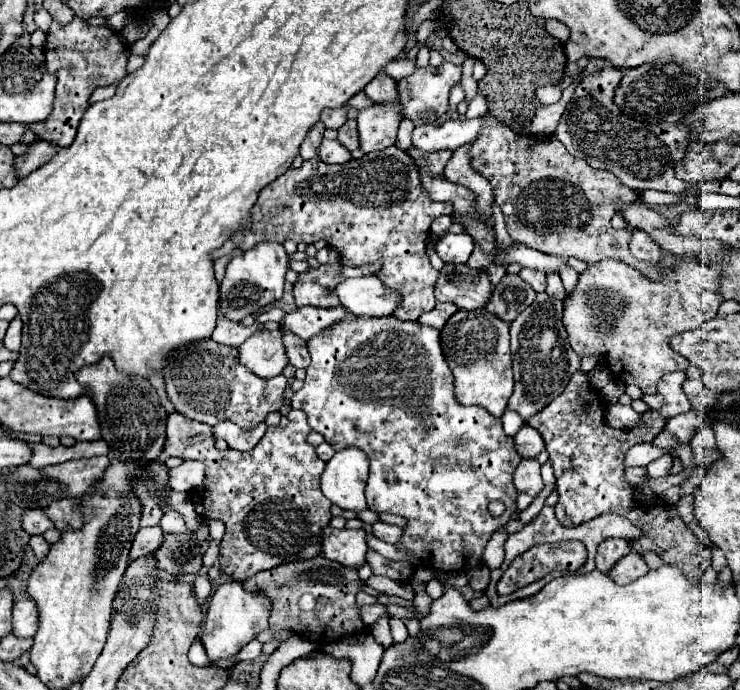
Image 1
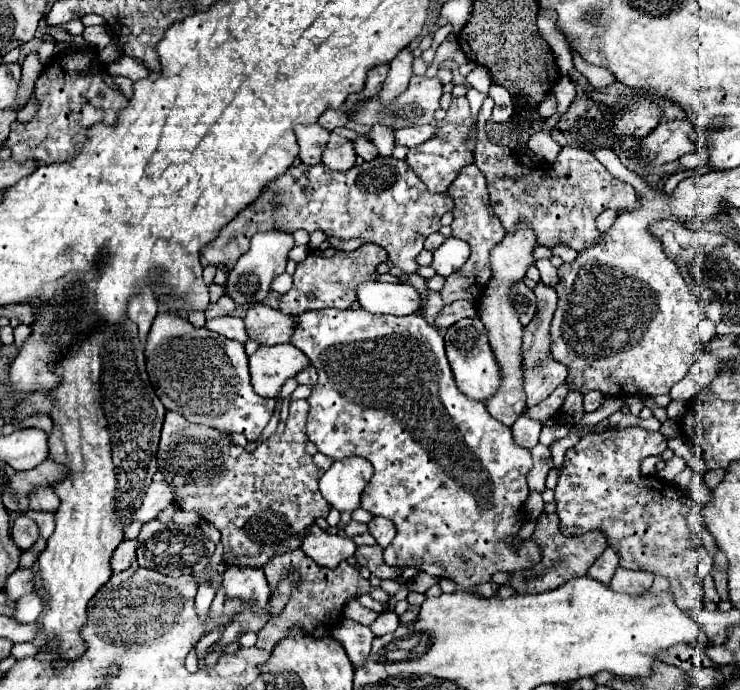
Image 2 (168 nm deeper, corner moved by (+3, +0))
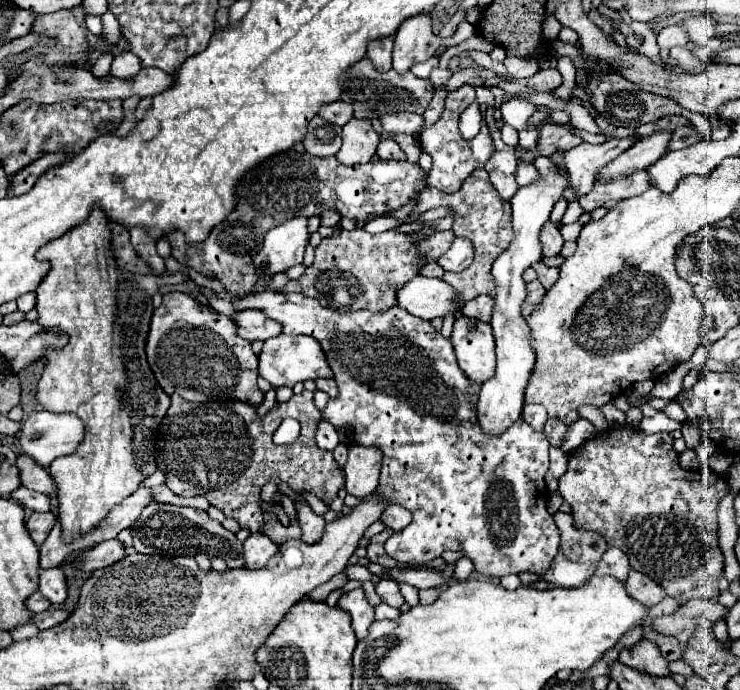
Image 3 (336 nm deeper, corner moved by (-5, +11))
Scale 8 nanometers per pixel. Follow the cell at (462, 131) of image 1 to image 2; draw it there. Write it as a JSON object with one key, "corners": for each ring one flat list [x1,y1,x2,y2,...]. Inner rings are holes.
{"corners":[[434,124,402,128,402,130,396,130,396,144,408,146,408,148,416,148,416,146,424,144,426,140,430,140,432,136,436,136,436,132,438,132,438,128]]}

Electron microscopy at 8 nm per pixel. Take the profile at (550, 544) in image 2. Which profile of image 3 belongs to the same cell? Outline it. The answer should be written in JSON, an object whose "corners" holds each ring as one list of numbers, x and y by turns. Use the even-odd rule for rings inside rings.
{"corners":[[558,511,554,517,556,517,556,525,560,529,560,549,558,549,558,555,556,555,554,563,542,575,542,579,552,583,554,587,580,587,594,575,604,551,608,549,608,545,598,533,584,533,584,531,576,529,572,525,572,517,570,515]]}

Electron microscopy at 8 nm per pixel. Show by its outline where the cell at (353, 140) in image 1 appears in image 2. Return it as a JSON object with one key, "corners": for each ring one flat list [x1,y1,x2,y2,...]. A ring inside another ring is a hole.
{"corners":[[360,134,360,136,354,140,354,150,356,150,356,154,358,154,360,158,364,158,364,160,372,160,374,156,378,156,376,146,374,146,364,134]]}

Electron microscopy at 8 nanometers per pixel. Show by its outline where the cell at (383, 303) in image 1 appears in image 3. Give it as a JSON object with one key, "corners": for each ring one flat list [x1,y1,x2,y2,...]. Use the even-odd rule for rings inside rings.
{"corners":[[418,275,400,289,398,305,420,319,432,321,436,317,446,317,448,313,456,315,464,303,456,301,456,291,442,279]]}

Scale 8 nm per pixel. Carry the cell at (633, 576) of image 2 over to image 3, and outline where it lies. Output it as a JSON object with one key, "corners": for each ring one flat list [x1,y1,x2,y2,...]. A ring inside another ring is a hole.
{"corners":[[630,571,624,587,632,599,636,599,638,603,642,603,646,607,656,605,666,597,666,593,664,593,664,589,660,589,660,585,656,585,650,577,644,577,644,573,636,573,636,571]]}

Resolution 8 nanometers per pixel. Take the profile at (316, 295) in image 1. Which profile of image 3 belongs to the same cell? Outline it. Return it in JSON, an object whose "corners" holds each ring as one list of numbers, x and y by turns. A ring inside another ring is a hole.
{"corners":[[362,227,352,231,342,229,338,235,322,239,322,243,316,247,314,263,302,273,300,279,288,281,282,293,294,291,304,297,312,297,322,307,330,309,384,311,398,305,398,289,402,289,412,277,416,277,426,263,432,263,440,255,444,255,450,249,452,241,452,231,432,233,416,245,410,235,394,229,376,235,364,231]]}

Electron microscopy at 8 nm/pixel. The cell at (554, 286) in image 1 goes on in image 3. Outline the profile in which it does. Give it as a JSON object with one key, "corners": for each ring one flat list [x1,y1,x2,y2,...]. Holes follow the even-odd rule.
{"corners":[[546,221,546,225,542,227,542,231,540,231,540,243,542,243,542,255,544,257,552,257,552,255,560,253,564,239,562,239,558,227,552,221]]}

